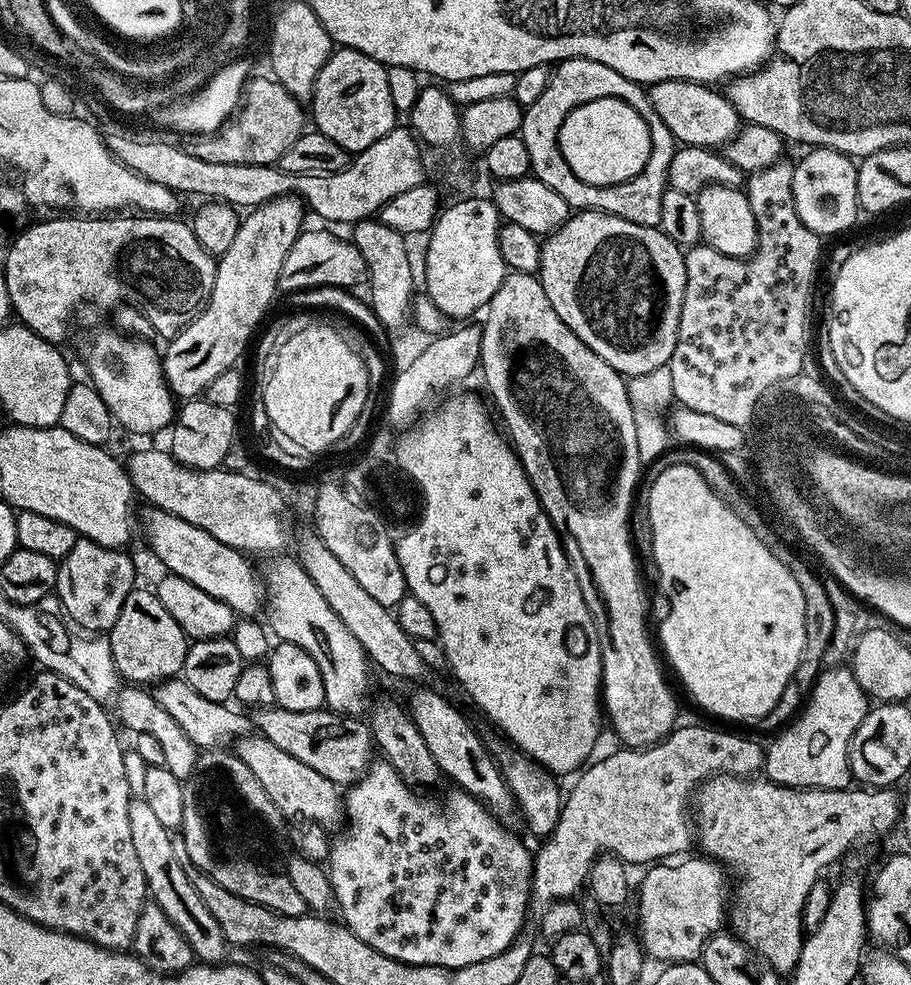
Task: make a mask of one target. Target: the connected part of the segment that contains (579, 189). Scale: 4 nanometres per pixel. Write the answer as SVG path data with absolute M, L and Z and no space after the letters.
M532 104L524 109L524 117L520 123L519 136L526 142L526 150L530 153L530 172L537 180L546 182L550 190L555 190L559 196L566 198L569 209L581 212L605 212L618 218L626 218L626 222L634 222L638 226L655 228L662 218L662 194L668 187L668 167L674 151L672 131L654 114L654 106L636 104L634 110L645 120L649 128L650 154L649 160L636 177L621 184L602 187L588 185L575 176L573 170L568 172L570 165L559 149L559 128L566 116L574 111L572 104Z

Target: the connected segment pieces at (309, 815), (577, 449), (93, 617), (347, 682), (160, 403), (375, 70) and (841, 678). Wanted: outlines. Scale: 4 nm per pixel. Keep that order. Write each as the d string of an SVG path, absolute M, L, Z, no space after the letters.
M256 734L238 740L234 752L262 782L263 789L270 794L271 801L285 818L301 816L301 821L320 823L327 830L332 830L339 820L341 823L345 819L342 792L338 785L330 782L330 778L322 778L318 770L310 770L306 762L298 762L298 758L286 754L286 750L278 750L274 742Z
M509 271L505 275L502 286L498 286L494 298L487 304L483 316L484 333L482 334L479 367L482 372L484 370L484 384L488 387L488 392L492 395L497 410L500 411L499 419L502 424L502 419L504 419L503 427L506 429L507 439L516 449L516 455L519 456L520 464L526 470L528 481L532 483L538 494L544 513L548 515L556 532L560 535L560 540L564 544L564 552L568 555L568 561L572 563L582 598L586 598L586 606L596 623L600 639L600 657L602 658L602 704L606 709L607 719L609 716L612 728L616 731L617 738L621 740L619 742L621 745L629 748L646 748L649 744L656 744L659 740L664 739L677 727L678 721L676 721L676 700L672 697L667 682L664 681L663 670L660 669L661 657L654 647L653 637L652 640L648 637L648 604L644 601L644 588L640 585L640 572L636 569L638 556L634 551L630 535L628 511L632 508L632 495L636 492L636 479L640 476L642 463L636 433L636 409L632 407L632 399L628 397L625 377L616 372L614 366L610 366L605 360L598 358L598 354L594 354L594 350L590 350L590 346L586 346L586 342L582 342L582 338L578 338L578 334L574 334L574 330L570 330L570 326L566 326L566 322L562 322L562 318L558 318L554 306L550 306L550 298L546 298L546 290L542 290L539 279L531 272Z
M77 539L74 550L59 561L54 594L64 607L64 616L77 629L88 634L107 634L118 622L122 602L137 587L136 568L127 551L107 548L93 540Z
M272 558L262 568L262 579L266 589L267 627L277 641L294 646L302 646L318 666L322 674L322 690L325 705L337 716L363 717L369 711L368 687L372 676L368 673L370 661L362 650L362 642L350 634L350 629L334 614L330 602L322 598L318 586L306 574L306 570L297 559Z
M109 326L96 332L80 348L87 379L102 394L102 402L110 406L117 425L132 432L160 432L174 420L174 397L164 381L161 353L147 339L133 338Z
M337 47L333 51L332 57L326 62L326 66L322 66L322 70L318 70L310 107L312 107L312 112L310 108L310 120L311 123L312 120L316 123L313 124L315 131L326 134L326 138L338 142L338 146L342 146L350 154L366 150L366 146L374 146L374 142L378 142L378 138L390 134L390 130L397 127L398 124L394 98L390 98L388 68L353 48Z
M825 667L818 679L811 681L810 691L791 724L779 729L771 737L772 745L767 745L764 753L763 775L767 779L787 788L825 788L838 790L853 783L852 770L848 766L848 752L852 748L852 739L866 714L870 710L870 698L858 686L851 667Z

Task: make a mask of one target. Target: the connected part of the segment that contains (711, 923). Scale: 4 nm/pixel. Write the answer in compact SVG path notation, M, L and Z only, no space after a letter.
M711 858L699 859L657 862L645 871L648 873L640 884L640 897L636 900L635 931L640 947L651 959L653 956L668 964L699 961L705 942L721 931L723 920L725 923L726 897L730 892L725 869Z

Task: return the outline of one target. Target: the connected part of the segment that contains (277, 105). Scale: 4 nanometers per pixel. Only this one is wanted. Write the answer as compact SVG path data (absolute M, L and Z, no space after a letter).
M253 75L244 85L244 95L238 105L238 114L233 115L221 128L214 132L200 134L195 137L193 144L187 145L188 152L194 158L202 158L202 162L234 162L235 164L276 164L294 146L294 142L306 131L306 112L302 109L301 101L295 100L271 75Z

